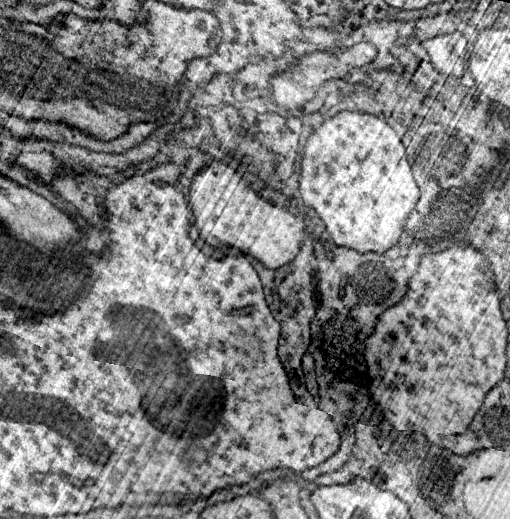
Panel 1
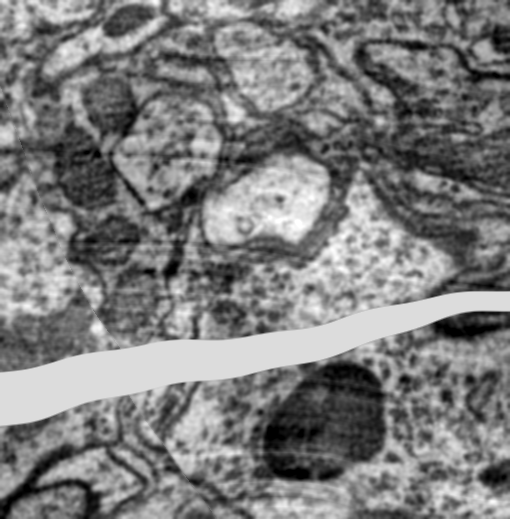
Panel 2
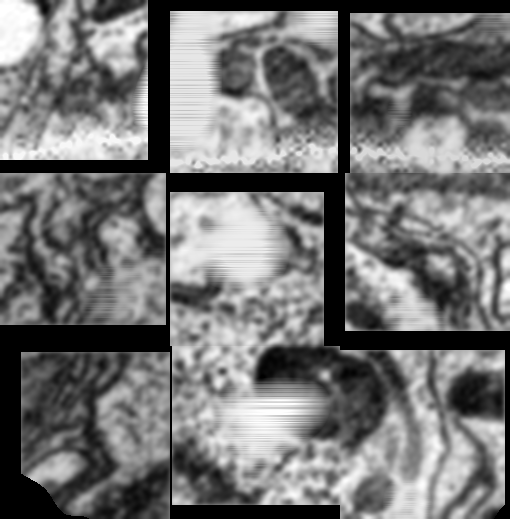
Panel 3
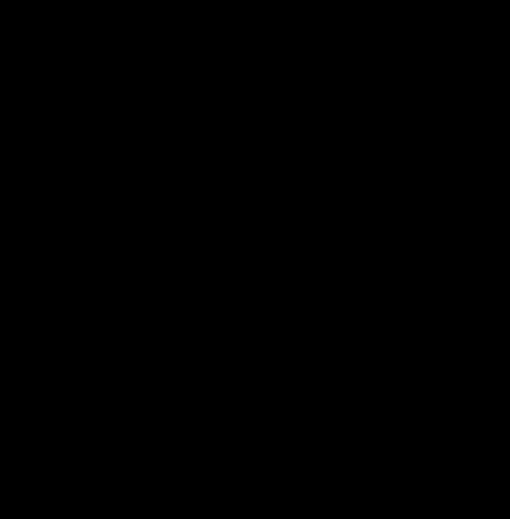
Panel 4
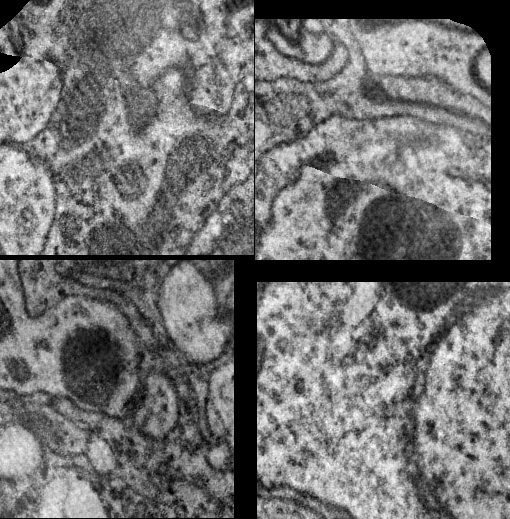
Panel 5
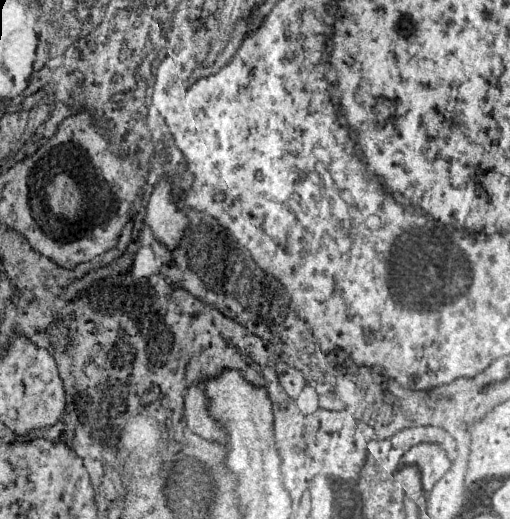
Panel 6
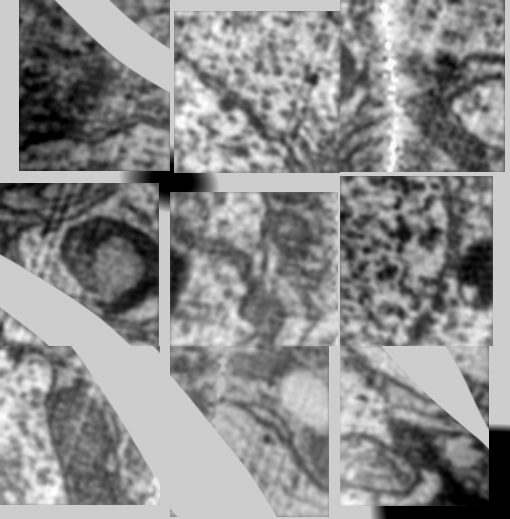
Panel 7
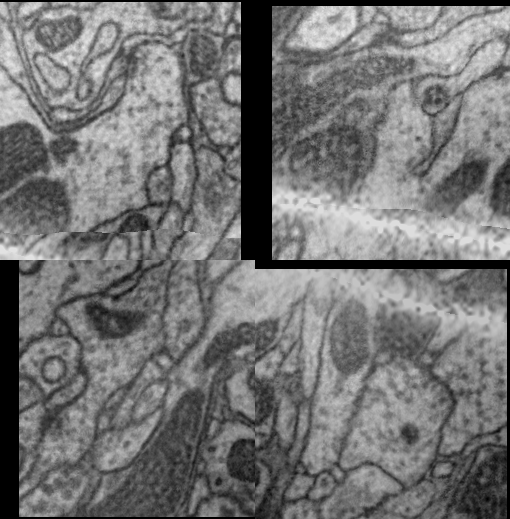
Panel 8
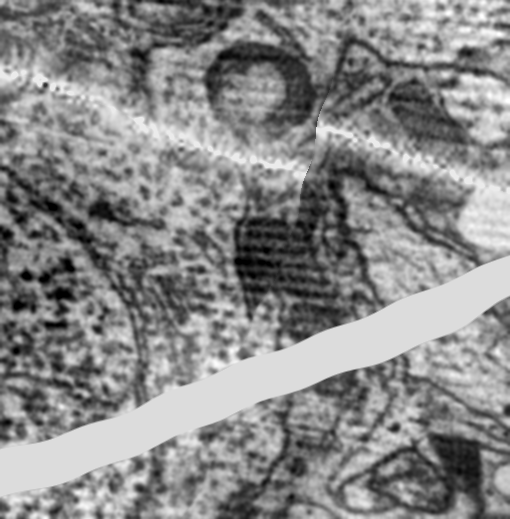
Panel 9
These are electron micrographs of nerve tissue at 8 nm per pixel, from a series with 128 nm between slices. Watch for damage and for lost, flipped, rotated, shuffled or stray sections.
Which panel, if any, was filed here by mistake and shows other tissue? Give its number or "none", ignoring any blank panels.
8

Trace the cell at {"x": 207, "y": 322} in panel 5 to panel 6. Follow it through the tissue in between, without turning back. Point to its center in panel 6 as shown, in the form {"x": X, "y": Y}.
{"x": 167, "y": 225}

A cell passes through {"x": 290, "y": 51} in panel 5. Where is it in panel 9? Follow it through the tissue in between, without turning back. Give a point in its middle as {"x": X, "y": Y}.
{"x": 358, "y": 495}

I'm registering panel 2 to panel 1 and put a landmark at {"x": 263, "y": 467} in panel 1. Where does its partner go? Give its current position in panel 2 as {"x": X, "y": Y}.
{"x": 209, "y": 492}

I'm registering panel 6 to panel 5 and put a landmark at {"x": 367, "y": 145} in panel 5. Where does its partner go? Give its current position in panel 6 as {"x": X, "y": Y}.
{"x": 445, "y": 357}

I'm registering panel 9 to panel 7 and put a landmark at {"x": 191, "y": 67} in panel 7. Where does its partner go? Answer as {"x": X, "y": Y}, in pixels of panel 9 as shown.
{"x": 23, "y": 206}

